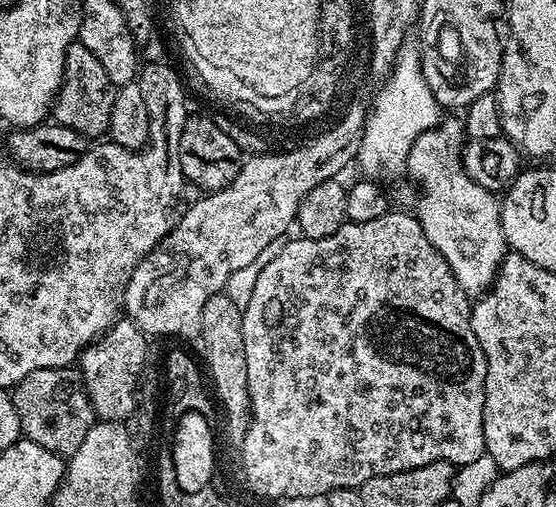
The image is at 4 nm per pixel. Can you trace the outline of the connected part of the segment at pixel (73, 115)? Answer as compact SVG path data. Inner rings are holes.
M75 40L66 49L64 56L64 76L58 89L58 94L54 97L52 107L53 121L64 124L64 128L76 128L88 140L98 140L107 133L112 120L112 100L116 87L108 80L108 72L104 72L104 67L100 65L100 60L84 48L84 44Z

